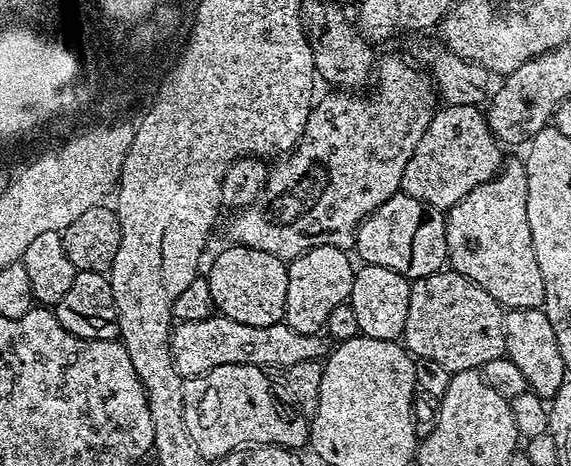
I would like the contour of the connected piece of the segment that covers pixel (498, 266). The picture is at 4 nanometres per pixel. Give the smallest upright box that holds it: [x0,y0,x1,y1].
[445,159,545,309]

